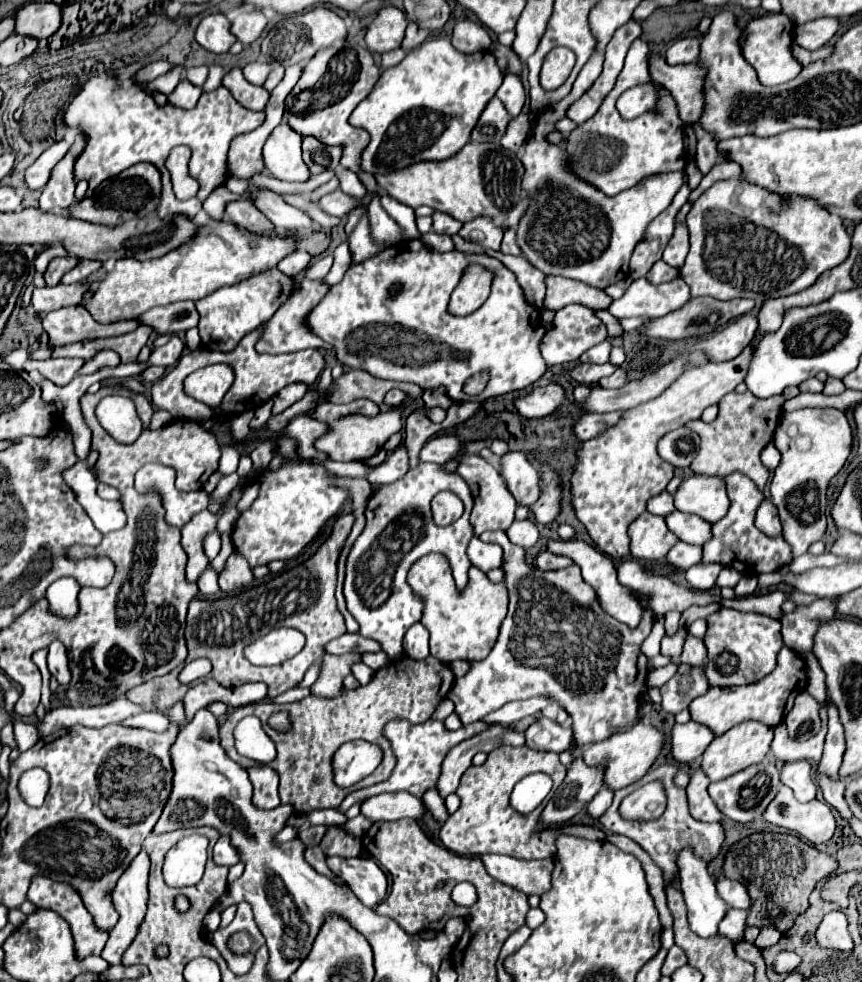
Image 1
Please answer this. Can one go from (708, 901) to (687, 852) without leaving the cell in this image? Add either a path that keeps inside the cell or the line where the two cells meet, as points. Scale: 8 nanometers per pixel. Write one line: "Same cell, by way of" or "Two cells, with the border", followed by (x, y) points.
Same cell, by way of (706, 894)

